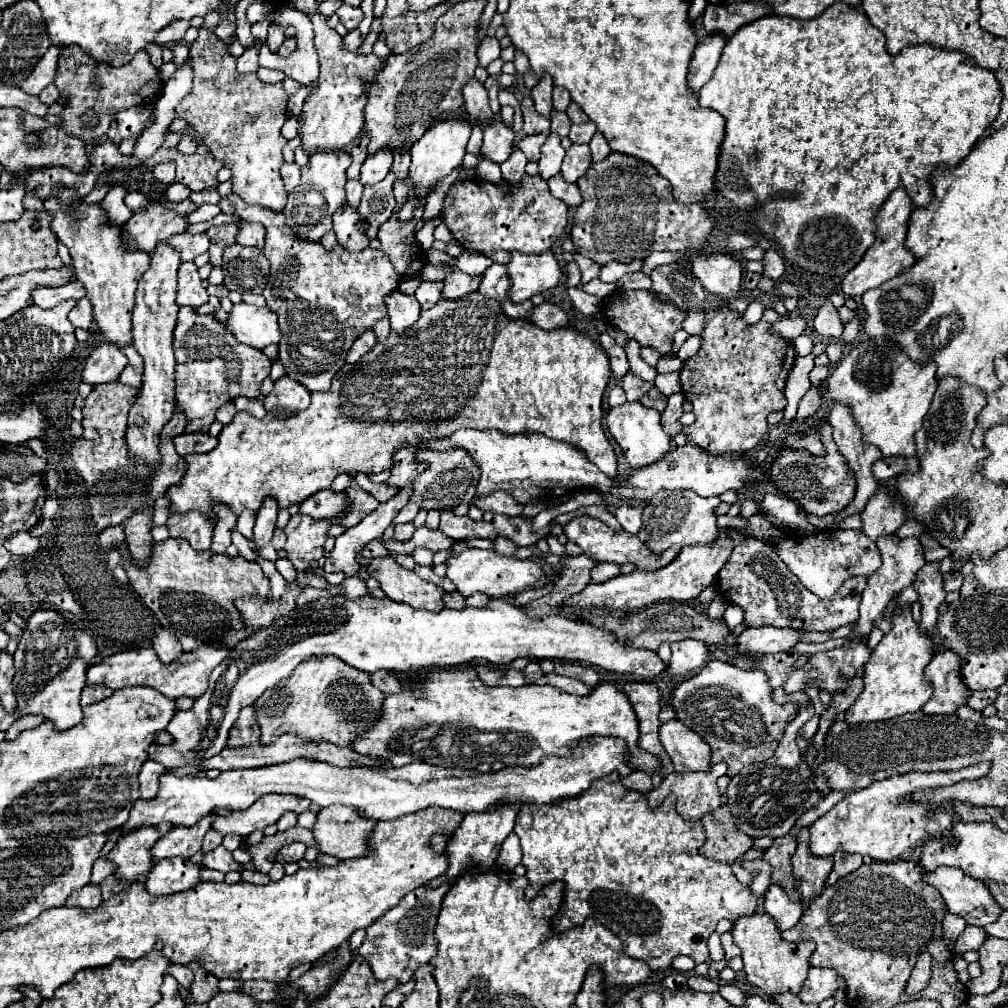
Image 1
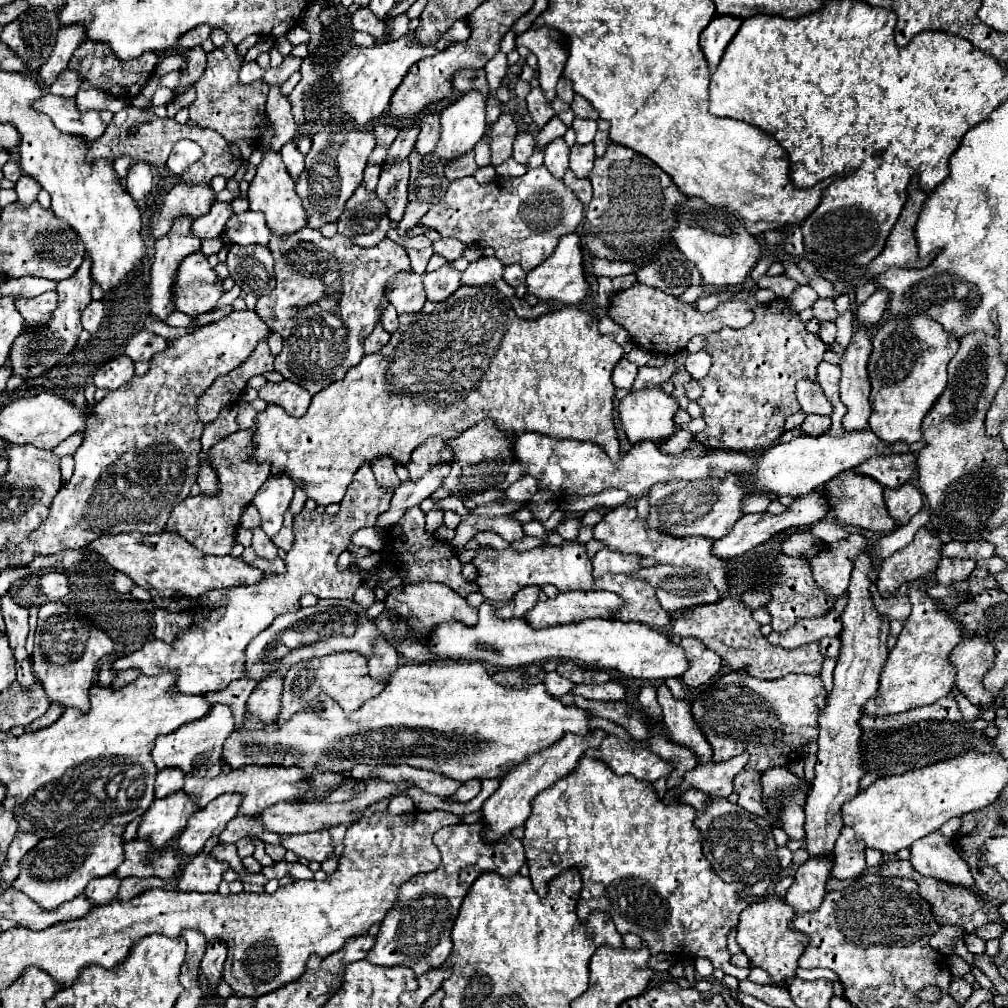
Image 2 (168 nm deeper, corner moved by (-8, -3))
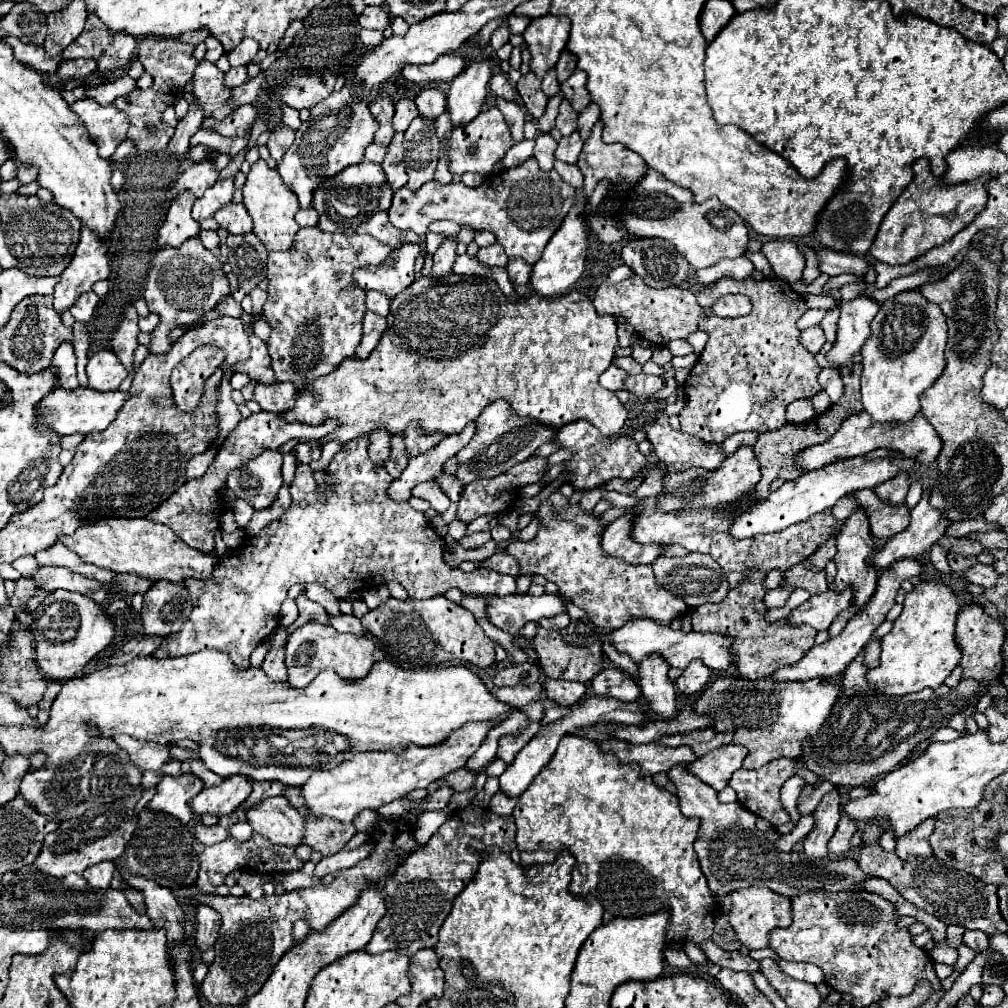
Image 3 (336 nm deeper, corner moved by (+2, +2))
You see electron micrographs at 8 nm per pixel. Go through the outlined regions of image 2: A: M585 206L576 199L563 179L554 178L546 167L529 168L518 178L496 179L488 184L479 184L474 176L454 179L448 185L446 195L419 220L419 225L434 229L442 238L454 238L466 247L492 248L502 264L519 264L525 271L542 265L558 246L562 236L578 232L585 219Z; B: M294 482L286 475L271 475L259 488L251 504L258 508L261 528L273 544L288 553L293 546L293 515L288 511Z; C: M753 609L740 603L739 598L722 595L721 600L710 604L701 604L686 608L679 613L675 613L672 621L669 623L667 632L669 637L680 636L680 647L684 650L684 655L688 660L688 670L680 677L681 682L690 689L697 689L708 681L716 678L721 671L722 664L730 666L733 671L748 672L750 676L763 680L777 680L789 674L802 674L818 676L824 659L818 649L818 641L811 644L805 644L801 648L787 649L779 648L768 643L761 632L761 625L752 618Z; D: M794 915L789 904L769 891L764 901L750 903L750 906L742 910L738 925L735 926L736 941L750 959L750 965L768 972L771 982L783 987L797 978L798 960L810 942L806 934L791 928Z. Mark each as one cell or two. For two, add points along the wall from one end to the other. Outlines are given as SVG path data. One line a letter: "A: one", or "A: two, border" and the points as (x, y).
A: one
B: two, border (287, 510), (282, 517), (281, 527), (271, 539)
C: two, border (682, 638), (687, 636), (697, 637), (724, 663)
D: one

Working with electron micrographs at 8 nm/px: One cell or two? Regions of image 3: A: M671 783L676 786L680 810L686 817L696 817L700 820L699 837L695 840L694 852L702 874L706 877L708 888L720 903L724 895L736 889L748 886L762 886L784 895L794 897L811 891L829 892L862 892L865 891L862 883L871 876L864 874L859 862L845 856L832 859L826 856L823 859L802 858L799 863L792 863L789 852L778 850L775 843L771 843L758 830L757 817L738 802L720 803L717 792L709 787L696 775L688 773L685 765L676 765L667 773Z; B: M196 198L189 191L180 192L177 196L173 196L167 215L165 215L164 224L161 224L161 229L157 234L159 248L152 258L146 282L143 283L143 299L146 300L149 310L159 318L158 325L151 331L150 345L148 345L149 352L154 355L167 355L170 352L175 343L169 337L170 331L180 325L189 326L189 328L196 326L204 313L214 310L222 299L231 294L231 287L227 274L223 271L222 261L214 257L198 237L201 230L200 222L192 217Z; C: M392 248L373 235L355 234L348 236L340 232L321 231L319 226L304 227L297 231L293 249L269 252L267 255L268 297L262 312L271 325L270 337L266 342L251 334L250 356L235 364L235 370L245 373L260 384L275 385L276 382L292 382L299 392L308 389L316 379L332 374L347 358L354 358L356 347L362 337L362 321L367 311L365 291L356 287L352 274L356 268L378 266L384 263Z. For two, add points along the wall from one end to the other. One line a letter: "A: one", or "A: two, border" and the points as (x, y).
A: one
B: two, border (197, 236), (194, 235), (186, 238), (177, 246), (162, 245), (159, 248)
C: two, border (266, 342), (271, 369), (277, 381)

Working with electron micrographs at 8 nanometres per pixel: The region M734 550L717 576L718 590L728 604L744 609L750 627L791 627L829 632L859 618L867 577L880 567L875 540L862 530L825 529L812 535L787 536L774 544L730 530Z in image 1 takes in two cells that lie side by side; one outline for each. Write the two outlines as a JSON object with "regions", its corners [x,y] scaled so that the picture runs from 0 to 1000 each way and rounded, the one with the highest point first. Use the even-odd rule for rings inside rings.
{"regions":[[[[818,525],[806,531],[791,531],[782,528],[775,537],[769,537],[768,546],[792,572],[794,578],[810,592],[815,594],[828,591],[831,583],[843,572],[863,572],[873,563],[874,552],[868,536],[861,533],[855,526]]],[[[724,526],[724,531],[728,546],[712,567],[710,576],[713,591],[722,596],[722,599],[736,602],[739,617],[744,622],[785,622],[803,627],[822,627],[851,615],[855,588],[860,580],[859,572],[843,572],[831,583],[828,591],[815,594],[794,578],[770,549],[767,540],[746,532],[738,533],[731,526]]]]}

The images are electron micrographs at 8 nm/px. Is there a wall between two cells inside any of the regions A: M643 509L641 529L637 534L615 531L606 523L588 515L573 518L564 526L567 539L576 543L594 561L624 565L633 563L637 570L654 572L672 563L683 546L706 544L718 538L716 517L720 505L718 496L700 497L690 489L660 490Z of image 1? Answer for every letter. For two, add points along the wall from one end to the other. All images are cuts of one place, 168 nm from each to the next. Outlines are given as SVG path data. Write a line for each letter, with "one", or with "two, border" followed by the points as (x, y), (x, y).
A: two, border (637, 534), (645, 544), (658, 554), (672, 544), (682, 546)

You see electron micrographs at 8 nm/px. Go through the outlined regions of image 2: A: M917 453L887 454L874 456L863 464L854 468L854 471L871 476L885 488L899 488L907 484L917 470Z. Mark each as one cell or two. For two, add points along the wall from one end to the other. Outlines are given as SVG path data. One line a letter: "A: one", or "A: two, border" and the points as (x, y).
A: one

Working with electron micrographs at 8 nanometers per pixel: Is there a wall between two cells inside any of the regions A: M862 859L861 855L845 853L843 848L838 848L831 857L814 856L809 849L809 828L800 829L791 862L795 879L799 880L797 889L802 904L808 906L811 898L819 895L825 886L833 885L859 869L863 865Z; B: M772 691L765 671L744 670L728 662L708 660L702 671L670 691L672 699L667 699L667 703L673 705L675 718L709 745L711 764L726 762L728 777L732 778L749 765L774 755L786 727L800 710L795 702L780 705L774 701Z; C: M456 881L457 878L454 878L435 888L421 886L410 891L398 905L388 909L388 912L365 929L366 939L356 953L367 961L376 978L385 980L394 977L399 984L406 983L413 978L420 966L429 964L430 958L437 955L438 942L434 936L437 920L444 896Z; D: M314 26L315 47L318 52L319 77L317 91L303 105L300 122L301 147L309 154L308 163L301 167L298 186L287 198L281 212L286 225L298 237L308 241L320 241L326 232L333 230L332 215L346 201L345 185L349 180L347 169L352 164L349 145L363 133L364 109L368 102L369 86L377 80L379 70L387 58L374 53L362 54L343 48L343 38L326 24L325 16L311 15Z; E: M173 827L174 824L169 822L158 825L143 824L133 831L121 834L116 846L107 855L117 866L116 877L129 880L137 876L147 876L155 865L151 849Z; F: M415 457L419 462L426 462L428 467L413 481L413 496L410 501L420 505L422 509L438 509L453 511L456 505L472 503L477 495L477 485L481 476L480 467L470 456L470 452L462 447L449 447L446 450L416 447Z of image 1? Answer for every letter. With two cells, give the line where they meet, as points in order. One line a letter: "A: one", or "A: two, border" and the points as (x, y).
A: two, border (833, 856), (832, 867), (824, 881), (825, 885)
B: one
C: one
D: two, border (347, 149), (344, 147), (342, 149), (315, 150), (309, 154)
E: one
F: one

